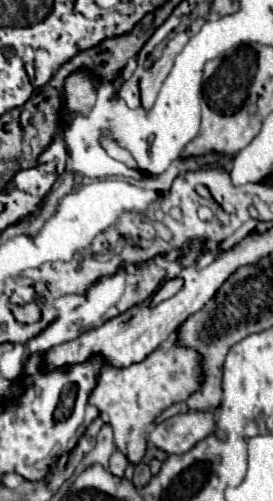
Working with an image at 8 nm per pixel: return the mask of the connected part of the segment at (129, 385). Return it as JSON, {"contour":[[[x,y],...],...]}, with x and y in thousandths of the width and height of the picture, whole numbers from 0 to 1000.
{"contour":[[[630,689],[615,697],[579,693],[535,721],[476,729],[462,737],[403,737],[388,729],[359,752],[359,768],[330,788],[330,804],[396,828],[418,856],[425,892],[469,912],[476,924],[513,924],[535,904],[542,856],[564,836],[630,804],[696,792],[747,760],[740,709],[696,693]]]}

